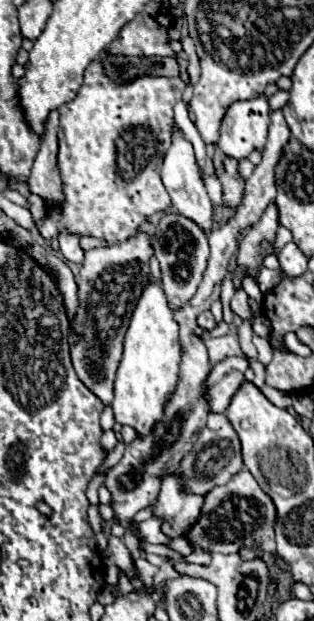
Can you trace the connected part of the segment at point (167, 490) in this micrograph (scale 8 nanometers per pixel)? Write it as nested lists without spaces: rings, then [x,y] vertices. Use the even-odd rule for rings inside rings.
[[[171,472],[161,478],[161,490],[153,504],[153,516],[161,518],[161,532],[169,538],[167,546],[181,556],[195,552],[193,544],[187,540],[187,532],[201,516],[203,502],[205,496],[183,492],[179,472]]]

